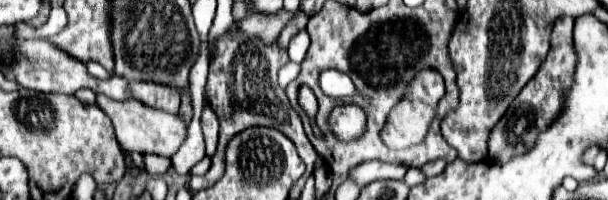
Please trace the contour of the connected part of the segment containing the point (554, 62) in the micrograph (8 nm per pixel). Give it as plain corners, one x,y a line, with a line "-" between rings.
562,16
554,20
552,36
550,36
550,50
548,50
546,60
542,62
536,76
522,88
518,98
510,104
510,108
506,110
506,114
502,116
502,120
494,126
494,132
490,134
490,140
488,140
490,160
506,162
510,160
510,156
526,152
534,144
534,138
542,130
546,130
550,120
558,116
558,110
562,106
564,88
572,82
572,74
576,66
574,46
572,46
572,26
574,26
574,18
570,16

